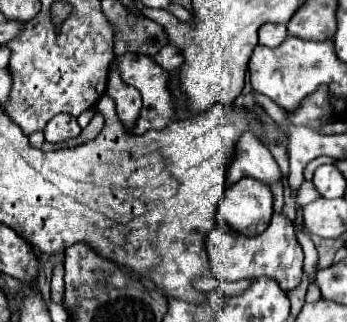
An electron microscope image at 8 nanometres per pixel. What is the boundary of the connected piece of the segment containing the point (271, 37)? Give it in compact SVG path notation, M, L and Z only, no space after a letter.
M265 23L259 29L259 43L265 47L277 47L283 43L287 37L287 27L285 25L275 25L275 23Z

